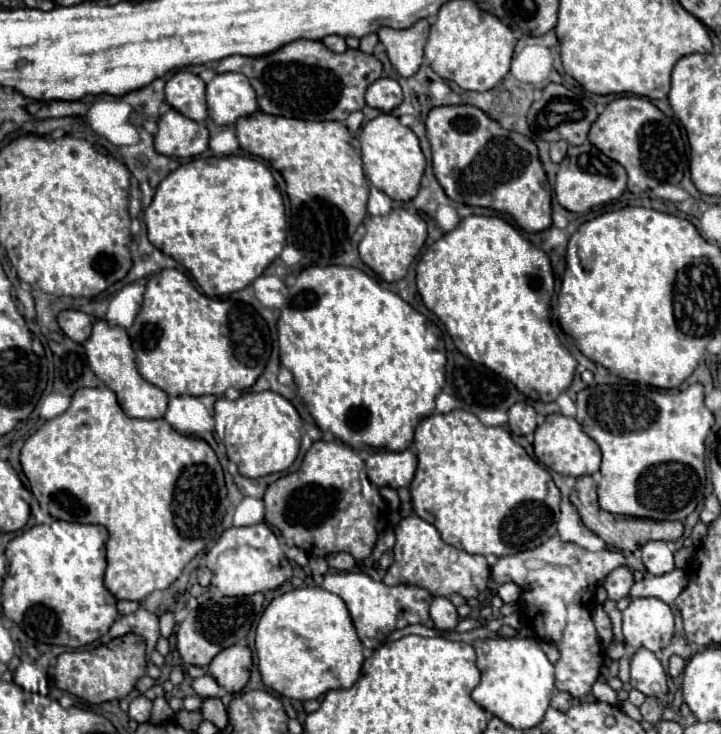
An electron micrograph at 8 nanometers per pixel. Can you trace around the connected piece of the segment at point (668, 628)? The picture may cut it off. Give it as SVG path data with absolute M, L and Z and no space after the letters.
M636 597L630 601L630 605L622 613L622 631L626 637L626 645L630 645L634 649L646 647L656 653L656 651L664 649L674 637L674 613L662 599Z

